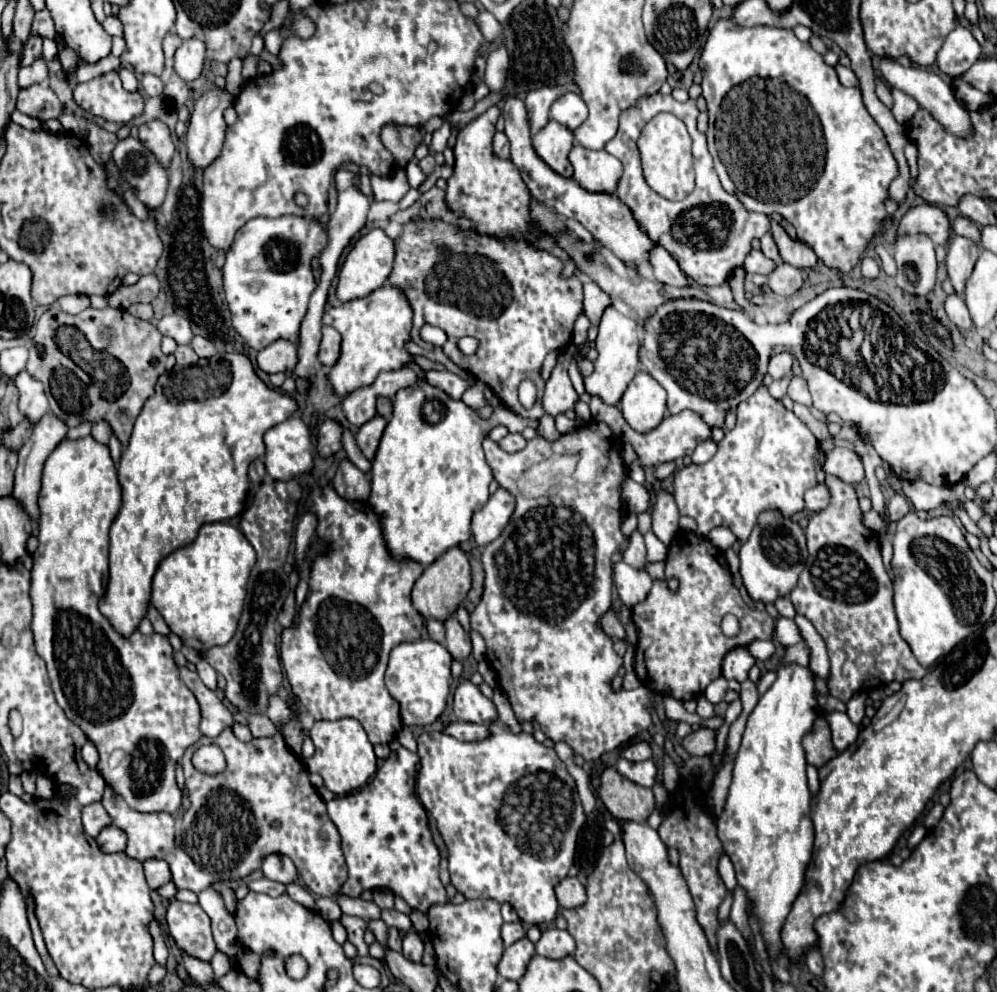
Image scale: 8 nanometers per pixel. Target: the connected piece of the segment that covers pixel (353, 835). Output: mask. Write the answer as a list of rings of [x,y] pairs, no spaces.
[[[399,741],[391,743],[391,757],[381,765],[377,775],[371,779],[369,785],[363,789],[335,797],[327,803],[327,813],[341,835],[341,847],[343,855],[349,867],[349,879],[341,887],[341,891],[347,891],[347,895],[361,895],[365,889],[389,889],[395,895],[401,895],[409,907],[427,913],[431,905],[445,905],[449,903],[449,897],[445,893],[443,883],[439,881],[439,849],[433,843],[429,825],[427,825],[427,813],[421,805],[417,793],[415,793],[415,777],[417,777],[417,765],[419,755],[407,751]]]

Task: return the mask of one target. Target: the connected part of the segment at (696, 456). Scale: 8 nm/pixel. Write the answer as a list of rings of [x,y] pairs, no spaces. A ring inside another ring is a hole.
[[[707,439],[697,445],[697,449],[691,457],[693,457],[693,463],[707,463],[715,453],[717,453],[717,443],[713,439]]]

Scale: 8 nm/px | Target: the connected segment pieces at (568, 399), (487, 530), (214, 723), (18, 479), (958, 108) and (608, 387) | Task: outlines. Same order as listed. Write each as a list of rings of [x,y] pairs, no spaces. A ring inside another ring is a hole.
[[[571,345],[569,349],[565,349],[559,355],[559,361],[557,361],[553,373],[551,373],[551,379],[547,381],[541,403],[543,403],[545,413],[549,413],[549,415],[565,413],[577,401],[577,393],[575,393],[575,389],[573,389],[573,385],[569,381],[569,375],[567,375],[569,359],[573,357],[573,353],[575,353],[575,347]]]
[[[499,487],[489,497],[487,505],[473,513],[471,531],[473,531],[475,543],[489,545],[491,541],[495,541],[501,535],[503,527],[507,525],[509,517],[513,515],[513,509],[515,509],[515,499]]]
[[[181,667],[179,673],[181,673],[183,683],[195,693],[195,697],[197,697],[197,701],[201,705],[201,715],[203,715],[203,719],[201,719],[201,731],[203,731],[203,735],[215,737],[225,727],[231,727],[235,723],[233,713],[219,701],[219,697],[211,689],[207,689],[203,685],[203,681],[199,679],[197,673],[189,671],[187,667]]]
[[[51,411],[45,413],[31,429],[31,435],[29,439],[25,439],[21,451],[19,451],[19,465],[17,465],[17,471],[15,471],[15,489],[13,489],[13,495],[15,495],[15,501],[19,501],[19,505],[23,507],[23,511],[27,513],[27,517],[31,521],[37,521],[39,519],[39,507],[37,507],[37,495],[39,495],[39,489],[41,489],[41,471],[43,471],[43,463],[45,459],[49,457],[49,453],[67,437],[67,431],[69,431],[69,425],[59,419],[57,415],[53,415]]]
[[[883,57],[879,61],[879,71],[881,71],[881,77],[889,83],[889,87],[901,89],[903,93],[911,95],[923,109],[927,109],[939,123],[943,123],[943,127],[947,127],[947,131],[951,131],[955,135],[963,135],[963,137],[971,135],[971,123],[969,123],[967,109],[955,99],[951,85],[945,83],[939,75],[925,71],[921,67],[903,67],[895,59],[889,59],[889,57]]]
[[[609,305],[601,317],[595,347],[599,351],[599,357],[595,361],[595,371],[589,377],[585,377],[585,389],[589,395],[599,395],[605,403],[617,405],[623,391],[627,389],[629,381],[635,377],[639,363],[641,363],[639,361],[641,339],[639,339],[637,323],[623,313],[617,313],[617,309],[613,305]]]

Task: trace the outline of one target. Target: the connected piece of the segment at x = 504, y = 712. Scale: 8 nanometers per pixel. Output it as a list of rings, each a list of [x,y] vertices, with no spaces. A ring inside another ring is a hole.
[[[499,688],[494,690],[492,701],[498,712],[498,719],[508,725],[513,733],[521,731],[521,724],[517,721],[507,695]]]

